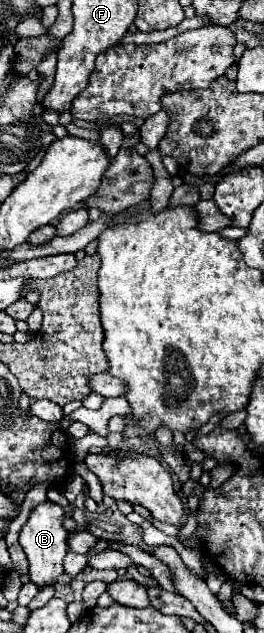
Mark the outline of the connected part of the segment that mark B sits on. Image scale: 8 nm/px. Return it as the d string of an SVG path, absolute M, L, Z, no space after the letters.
M45 501L31 509L29 519L19 533L19 545L23 547L29 559L29 577L35 585L39 587L51 585L63 573L63 557L67 555L67 549L69 549L67 537L69 537L69 531L63 527L63 507L61 505Z

